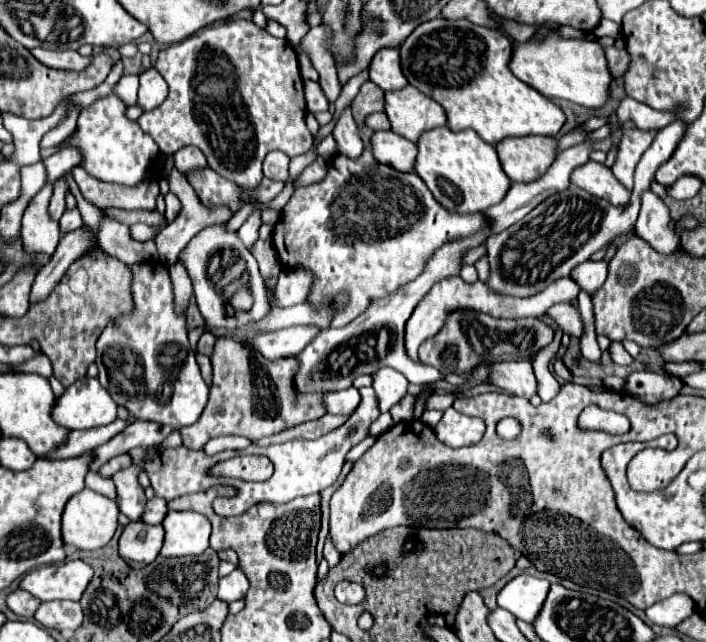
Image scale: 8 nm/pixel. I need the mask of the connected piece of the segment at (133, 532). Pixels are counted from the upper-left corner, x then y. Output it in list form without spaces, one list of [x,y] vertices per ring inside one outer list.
[[[130,522],[120,536],[120,556],[132,568],[144,568],[160,554],[164,542],[162,526]]]

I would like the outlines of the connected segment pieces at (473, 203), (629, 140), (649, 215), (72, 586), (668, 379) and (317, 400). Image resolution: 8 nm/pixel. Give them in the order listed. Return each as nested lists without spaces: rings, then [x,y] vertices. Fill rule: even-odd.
[[[448,126],[428,130],[418,140],[416,174],[426,182],[432,196],[450,212],[474,214],[498,204],[510,188],[510,178],[498,162],[496,148],[472,130],[452,132]]]
[[[624,122],[622,126],[624,126],[624,136],[618,144],[618,154],[616,154],[612,172],[618,180],[628,184],[628,190],[632,190],[634,168],[636,168],[640,156],[644,154],[644,150],[652,144],[652,138],[654,138],[652,134],[656,134],[656,130],[638,132],[638,130],[632,130],[634,128],[632,122]]]
[[[650,188],[644,190],[640,216],[636,222],[636,234],[644,238],[654,250],[670,254],[680,246],[680,240],[674,234],[674,230],[668,228],[668,222],[670,222],[670,210],[662,202],[662,198],[654,194]]]
[[[70,560],[28,572],[20,588],[40,600],[80,600],[90,580],[92,568],[84,560]]]
[[[652,370],[632,372],[626,380],[626,392],[646,404],[656,404],[656,402],[674,398],[680,388],[682,388],[682,382],[676,376],[658,374]]]
[[[218,340],[212,356],[212,378],[214,384],[210,388],[210,400],[196,424],[190,428],[182,428],[184,446],[190,450],[202,450],[202,446],[216,436],[236,434],[246,436],[252,442],[284,432],[296,424],[304,424],[316,420],[326,414],[324,396],[326,392],[296,392],[294,376],[296,368],[300,368],[296,358],[284,360],[264,360],[260,352],[248,352],[244,342],[238,340]]]

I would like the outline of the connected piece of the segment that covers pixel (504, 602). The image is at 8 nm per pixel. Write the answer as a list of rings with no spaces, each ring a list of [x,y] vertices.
[[[520,574],[510,580],[498,594],[498,606],[512,612],[518,620],[532,622],[544,606],[550,582],[532,574]]]

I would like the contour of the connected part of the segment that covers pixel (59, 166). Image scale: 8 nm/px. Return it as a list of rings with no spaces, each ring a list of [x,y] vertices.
[[[78,148],[58,150],[58,152],[52,154],[50,158],[42,160],[44,166],[46,166],[46,172],[48,172],[48,182],[58,180],[64,172],[68,172],[68,170],[74,168],[74,166],[78,166],[80,160],[82,160],[82,156],[80,156],[80,150],[78,150]]]

